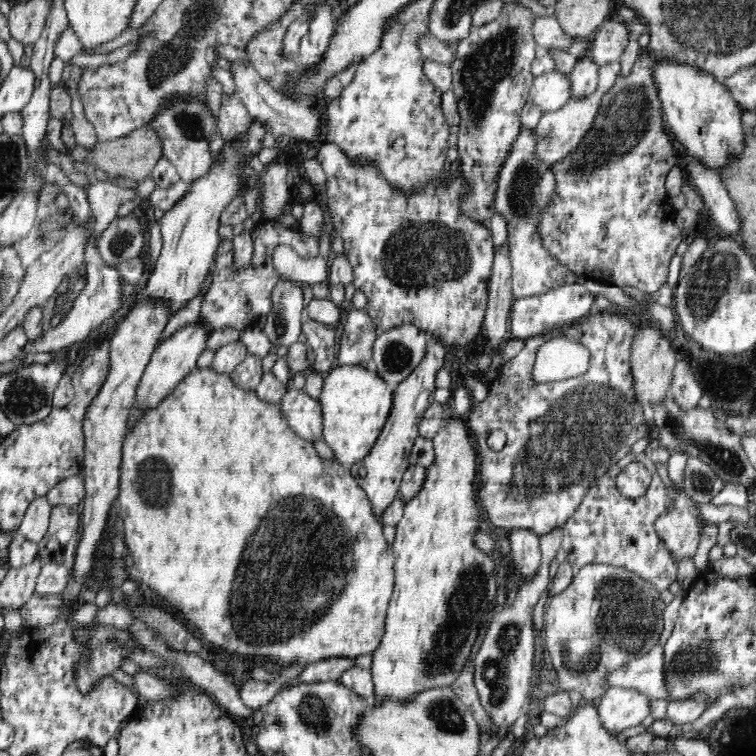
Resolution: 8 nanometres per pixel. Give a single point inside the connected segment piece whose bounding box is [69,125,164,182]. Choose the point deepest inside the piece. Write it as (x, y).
(134, 156)

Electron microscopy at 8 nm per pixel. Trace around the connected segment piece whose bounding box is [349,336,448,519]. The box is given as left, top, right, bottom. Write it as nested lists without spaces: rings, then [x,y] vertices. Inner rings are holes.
[[[431,336],[426,344],[426,356],[416,366],[416,370],[406,377],[397,388],[393,390],[392,410],[389,412],[388,420],[377,438],[376,444],[372,446],[370,454],[362,463],[352,466],[352,477],[356,483],[366,491],[368,499],[372,502],[372,509],[378,519],[385,511],[385,508],[399,496],[401,480],[410,466],[409,456],[416,438],[420,435],[418,424],[424,412],[432,405],[435,396],[436,375],[444,367],[446,360],[445,342],[443,338]]]

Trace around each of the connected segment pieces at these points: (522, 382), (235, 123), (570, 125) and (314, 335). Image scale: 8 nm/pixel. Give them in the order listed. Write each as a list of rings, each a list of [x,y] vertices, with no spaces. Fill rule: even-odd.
[[[596,313],[596,314],[590,314],[587,316],[588,320],[590,321],[590,328],[586,328],[582,334],[580,334],[580,344],[582,344],[586,349],[589,351],[590,354],[590,361],[589,361],[589,371],[587,371],[585,374],[582,374],[581,376],[576,376],[576,378],[570,378],[568,380],[561,380],[561,381],[553,381],[553,382],[544,382],[544,383],[536,383],[532,379],[532,370],[533,366],[535,364],[536,360],[536,353],[538,351],[538,348],[540,348],[542,345],[544,345],[547,341],[550,341],[551,339],[554,338],[553,334],[548,334],[545,333],[544,335],[541,336],[534,336],[532,338],[528,338],[524,340],[524,346],[523,349],[512,358],[512,360],[508,360],[502,366],[502,372],[500,377],[497,379],[492,380],[489,386],[489,392],[488,392],[488,397],[480,403],[476,403],[476,406],[472,408],[472,410],[468,410],[468,428],[472,430],[472,436],[474,436],[474,442],[476,442],[476,446],[478,446],[478,458],[480,458],[480,488],[478,488],[478,502],[480,502],[480,506],[486,510],[486,518],[488,520],[486,522],[490,522],[494,528],[498,528],[498,530],[504,530],[504,532],[512,532],[512,530],[518,530],[518,528],[521,528],[522,531],[529,531],[533,532],[536,536],[544,536],[544,534],[548,534],[548,532],[554,530],[554,528],[561,528],[564,526],[564,523],[567,522],[568,518],[572,516],[572,513],[576,510],[576,508],[579,507],[579,504],[581,503],[581,500],[586,496],[588,489],[592,487],[592,484],[596,483],[596,480],[599,480],[608,470],[614,465],[617,464],[617,462],[626,456],[631,451],[632,445],[637,441],[640,440],[642,437],[648,437],[648,431],[649,431],[649,418],[648,418],[648,413],[645,411],[642,405],[638,403],[638,400],[636,399],[636,393],[634,393],[634,388],[633,388],[633,382],[634,378],[632,377],[632,372],[631,372],[631,347],[633,344],[633,341],[635,340],[635,335],[638,332],[638,329],[636,326],[633,325],[633,322],[631,320],[631,317],[629,316],[628,313]],[[494,430],[504,430],[506,432],[506,438],[507,441],[505,445],[503,446],[502,450],[494,451],[486,442],[488,442],[488,436],[494,432]]]
[[[237,93],[228,96],[222,94],[217,126],[225,143],[240,141],[249,132],[252,120]]]
[[[614,59],[598,67],[599,82],[596,90],[584,99],[572,97],[562,108],[554,112],[542,112],[541,119],[536,125],[535,156],[546,164],[554,164],[568,153],[571,153],[592,128],[593,118],[596,116],[600,100],[604,92],[608,92],[620,74],[620,61]]]
[[[301,283],[300,287],[304,292],[301,332],[308,338],[308,347],[317,357],[312,370],[325,378],[336,366],[336,326],[321,324],[310,318],[308,304],[314,299],[312,285]]]

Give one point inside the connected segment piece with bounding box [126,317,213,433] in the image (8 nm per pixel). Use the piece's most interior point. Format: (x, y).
(175, 358)

